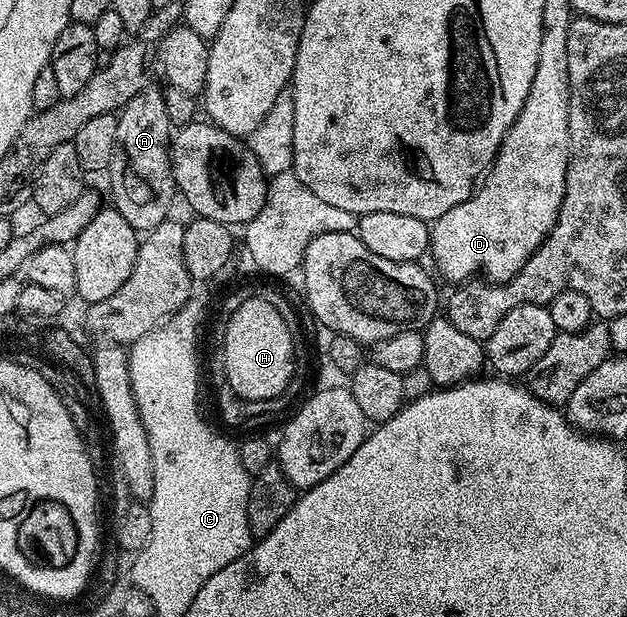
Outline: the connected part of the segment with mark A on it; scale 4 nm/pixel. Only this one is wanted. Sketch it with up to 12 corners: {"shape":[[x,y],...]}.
{"shape":[[165,94],[117,113],[112,208],[138,234],[178,196]]}

